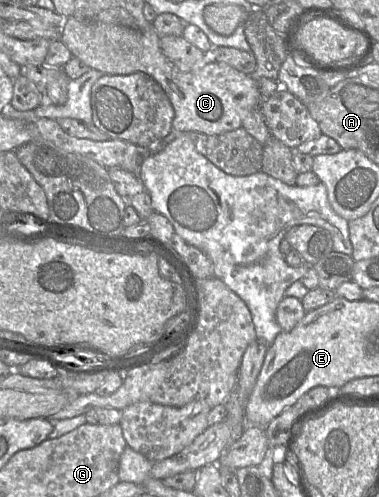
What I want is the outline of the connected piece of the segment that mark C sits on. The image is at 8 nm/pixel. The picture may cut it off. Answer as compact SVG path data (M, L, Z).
M71 16L66 18L61 26L60 39L74 57L79 58L92 69L115 75L142 72L154 78L161 85L174 108L173 133L193 131L217 135L235 130L242 127L242 121L250 111L261 106L262 97L258 81L225 63L214 61L214 48L204 53L209 63L201 68L182 71L164 54L160 45L160 35L153 27L141 31L127 26L80 20Z

